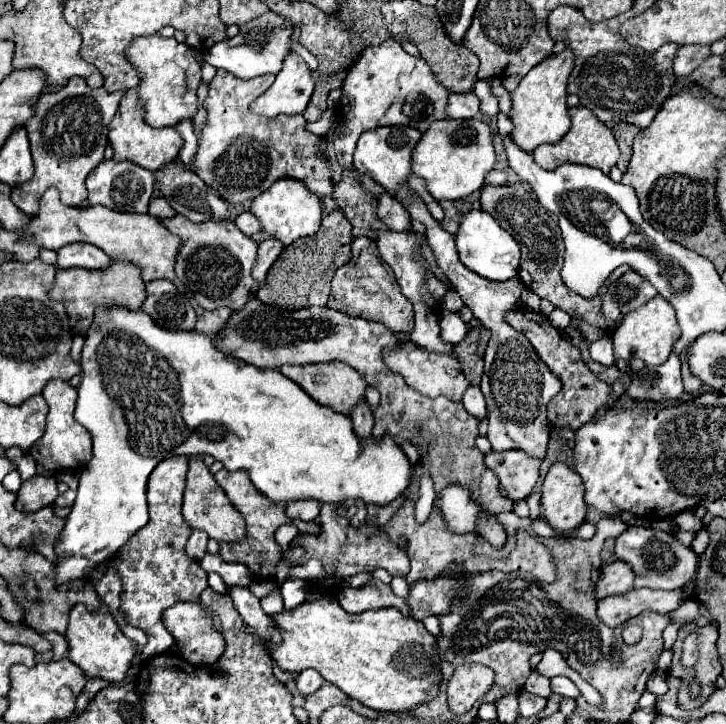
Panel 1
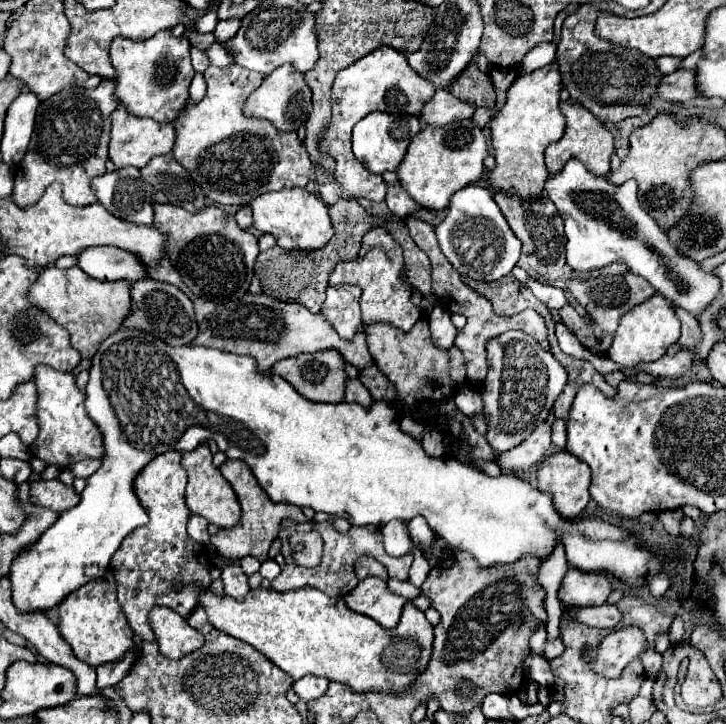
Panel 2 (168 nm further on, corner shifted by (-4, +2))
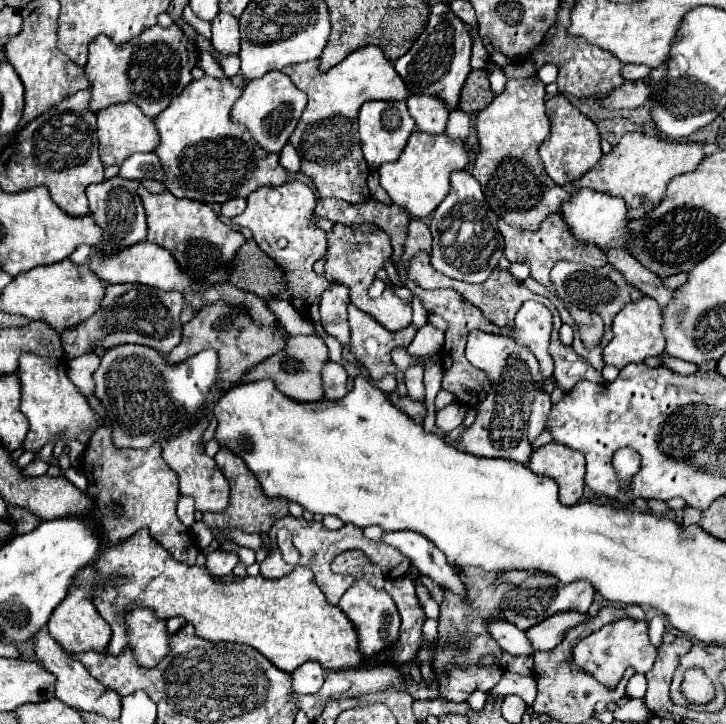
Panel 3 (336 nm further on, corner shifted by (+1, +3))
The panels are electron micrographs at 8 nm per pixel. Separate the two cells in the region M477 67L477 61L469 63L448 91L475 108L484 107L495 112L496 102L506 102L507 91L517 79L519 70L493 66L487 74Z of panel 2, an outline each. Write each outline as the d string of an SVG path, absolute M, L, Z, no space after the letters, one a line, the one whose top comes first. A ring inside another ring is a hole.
M477 61L469 63L462 74L454 79L452 86L448 87L448 91L455 98L475 106L475 108L484 107L495 112L496 92L492 78L477 67Z
M492 67L488 73L492 78L496 92L496 102L503 104L507 99L507 91L519 75L519 70L514 68Z

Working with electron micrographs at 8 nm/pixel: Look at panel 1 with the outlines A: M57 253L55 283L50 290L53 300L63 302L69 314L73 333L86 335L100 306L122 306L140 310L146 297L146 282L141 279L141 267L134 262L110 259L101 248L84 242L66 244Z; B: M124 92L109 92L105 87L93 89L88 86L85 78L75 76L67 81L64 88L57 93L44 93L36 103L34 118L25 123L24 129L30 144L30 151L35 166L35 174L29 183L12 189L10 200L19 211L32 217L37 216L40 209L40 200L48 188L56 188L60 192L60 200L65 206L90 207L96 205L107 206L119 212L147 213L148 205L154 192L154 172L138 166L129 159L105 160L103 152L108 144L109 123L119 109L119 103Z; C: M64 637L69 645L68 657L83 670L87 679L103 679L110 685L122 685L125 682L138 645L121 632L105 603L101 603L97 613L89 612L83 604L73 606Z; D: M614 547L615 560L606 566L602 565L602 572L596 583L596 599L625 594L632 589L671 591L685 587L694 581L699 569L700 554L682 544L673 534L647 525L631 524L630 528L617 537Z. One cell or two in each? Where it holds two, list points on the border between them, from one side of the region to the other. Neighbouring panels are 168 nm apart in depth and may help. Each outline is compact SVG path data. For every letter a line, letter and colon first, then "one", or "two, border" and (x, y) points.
A: two, border (110, 259), (103, 268), (91, 269), (74, 266), (58, 269)
B: two, border (104, 159), (85, 178), (87, 191), (85, 205)
C: one
D: two, border (615, 559), (621, 559), (632, 568), (634, 588)

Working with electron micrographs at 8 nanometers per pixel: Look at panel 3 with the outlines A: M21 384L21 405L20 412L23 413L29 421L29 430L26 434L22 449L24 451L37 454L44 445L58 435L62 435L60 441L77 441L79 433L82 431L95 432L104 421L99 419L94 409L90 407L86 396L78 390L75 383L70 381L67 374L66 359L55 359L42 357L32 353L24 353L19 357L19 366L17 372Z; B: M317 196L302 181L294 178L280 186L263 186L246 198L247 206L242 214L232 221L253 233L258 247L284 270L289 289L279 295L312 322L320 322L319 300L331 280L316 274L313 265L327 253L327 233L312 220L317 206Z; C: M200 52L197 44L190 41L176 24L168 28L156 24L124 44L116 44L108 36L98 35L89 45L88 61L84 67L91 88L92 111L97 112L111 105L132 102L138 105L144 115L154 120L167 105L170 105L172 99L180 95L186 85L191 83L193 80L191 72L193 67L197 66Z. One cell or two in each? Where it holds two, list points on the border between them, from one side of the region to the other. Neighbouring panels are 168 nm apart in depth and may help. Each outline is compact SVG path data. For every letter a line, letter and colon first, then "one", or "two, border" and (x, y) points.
A: one
B: one
C: one

